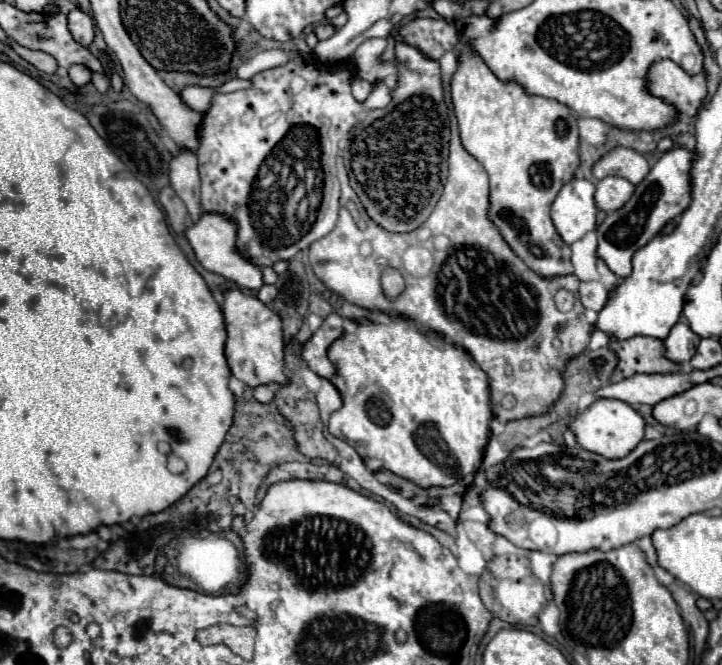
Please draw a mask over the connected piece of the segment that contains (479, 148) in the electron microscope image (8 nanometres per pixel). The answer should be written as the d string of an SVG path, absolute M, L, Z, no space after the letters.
M467 45L459 55L459 67L451 77L451 101L455 117L459 123L461 145L471 153L489 175L489 217L491 223L499 229L511 251L525 261L525 265L535 271L539 277L563 277L573 273L571 251L559 237L553 221L549 217L551 203L557 197L559 189L573 179L575 169L579 167L579 135L577 135L577 117L571 115L569 107L547 97L529 95L515 81L501 81L485 65L485 61Z

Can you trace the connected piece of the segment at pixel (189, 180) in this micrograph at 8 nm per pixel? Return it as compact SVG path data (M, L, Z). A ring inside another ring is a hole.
M179 149L171 157L169 177L171 177L171 187L187 205L191 219L197 221L201 217L201 205L199 205L199 171L195 153L189 149Z

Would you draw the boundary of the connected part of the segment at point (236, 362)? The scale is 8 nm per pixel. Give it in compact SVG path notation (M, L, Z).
M227 289L223 293L223 315L227 325L225 357L231 373L249 387L273 381L285 383L287 377L283 373L283 333L279 315L245 289Z

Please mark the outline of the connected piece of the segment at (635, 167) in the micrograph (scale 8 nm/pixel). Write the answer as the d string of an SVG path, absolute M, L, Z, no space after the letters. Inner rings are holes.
M615 147L607 151L599 161L593 163L595 179L617 175L637 186L643 181L643 177L647 177L647 173L649 173L647 159L641 153L627 147Z

